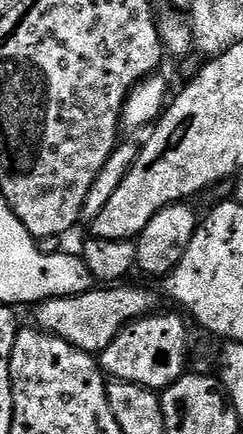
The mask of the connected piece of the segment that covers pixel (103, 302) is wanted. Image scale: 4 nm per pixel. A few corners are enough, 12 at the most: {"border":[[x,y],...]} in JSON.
{"border":[[120,283],[35,306],[35,324],[99,355],[157,308]]}

